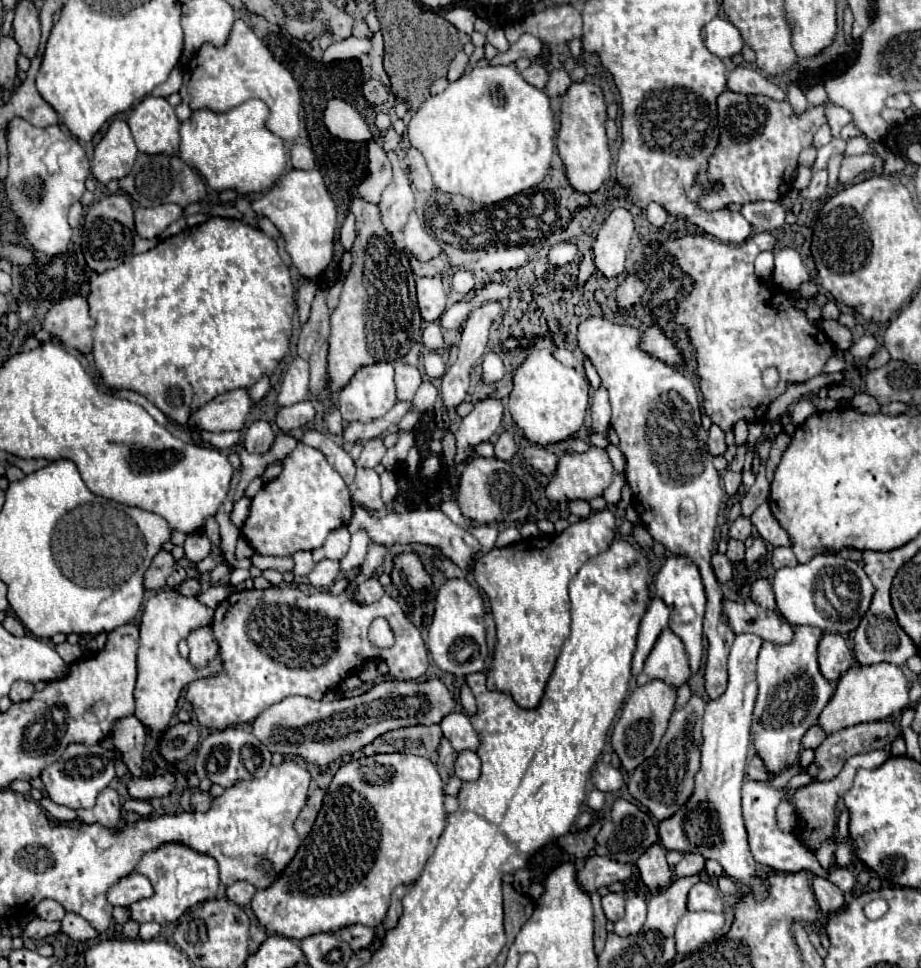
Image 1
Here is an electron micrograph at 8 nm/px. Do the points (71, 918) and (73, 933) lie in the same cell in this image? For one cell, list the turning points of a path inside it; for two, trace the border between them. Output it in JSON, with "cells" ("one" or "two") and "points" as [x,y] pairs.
{"cells":"one","points":[[77,922]]}

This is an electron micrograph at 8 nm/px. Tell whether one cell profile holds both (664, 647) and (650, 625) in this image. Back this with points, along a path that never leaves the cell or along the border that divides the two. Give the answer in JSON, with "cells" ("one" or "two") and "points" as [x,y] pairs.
{"cells":"two","points":[[634,679],[640,674],[653,644],[657,641],[657,636],[660,636],[660,633],[665,628],[669,628]]}

